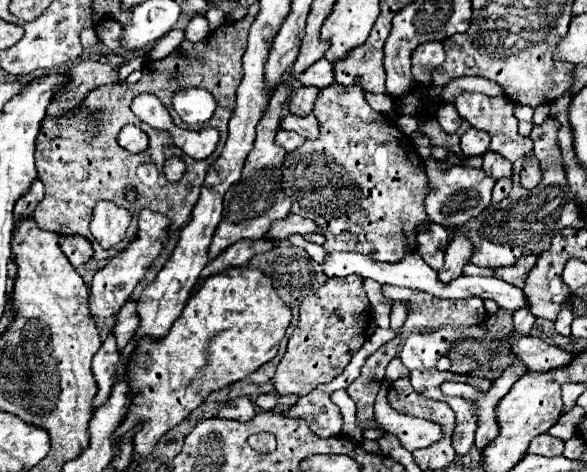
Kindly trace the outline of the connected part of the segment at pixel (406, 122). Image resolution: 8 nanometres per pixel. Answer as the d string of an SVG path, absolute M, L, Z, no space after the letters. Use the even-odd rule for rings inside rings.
M399 115L394 123L405 135L409 135L419 128L418 118L409 115Z

